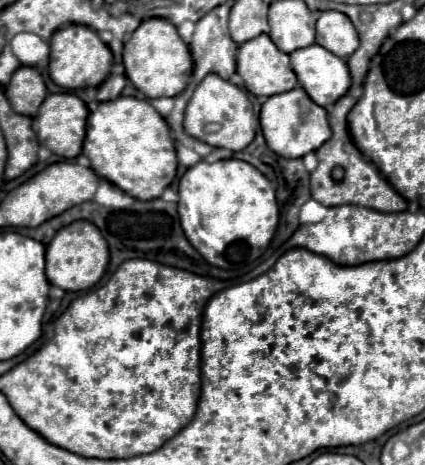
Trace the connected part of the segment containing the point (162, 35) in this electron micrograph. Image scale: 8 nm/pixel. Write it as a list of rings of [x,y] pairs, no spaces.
[[[153,17],[145,19],[137,27],[133,37],[125,43],[123,65],[131,83],[139,91],[143,91],[149,99],[155,99],[155,97],[175,97],[185,89],[187,77],[191,75],[193,69],[193,59],[189,47],[177,35],[177,29],[167,19]]]

